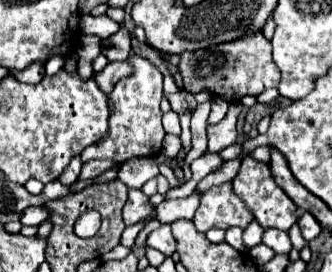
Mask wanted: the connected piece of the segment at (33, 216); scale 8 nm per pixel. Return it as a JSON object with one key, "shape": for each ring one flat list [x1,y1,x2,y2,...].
{"shape":[[29,207,29,211,25,211,25,225,39,227,47,219,47,215,49,213,43,207]]}

